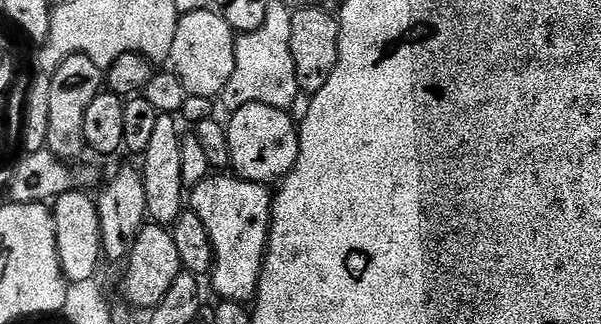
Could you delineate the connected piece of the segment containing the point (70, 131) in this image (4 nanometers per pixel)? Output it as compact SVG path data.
M73 53L49 77L51 87L51 119L47 127L47 148L60 161L76 162L81 152L86 152L87 146L83 139L83 115L87 115L87 107L91 107L91 99L102 92L102 66L91 63L87 55Z

